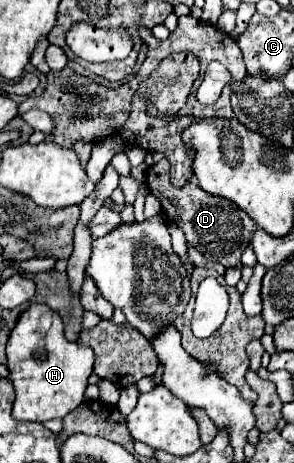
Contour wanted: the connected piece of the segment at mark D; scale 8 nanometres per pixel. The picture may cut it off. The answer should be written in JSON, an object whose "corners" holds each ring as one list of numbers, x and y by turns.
{"corners":[[167,158,151,166,151,170,147,170,147,186,159,198,163,218,175,222,185,232,189,246,195,246,207,260,219,262,225,268,241,266,241,254,249,246,251,236,257,230,257,224,247,216,247,212,235,208,235,204,225,198,203,192,195,182,189,182,183,190,173,190,170,182,170,163]]}

